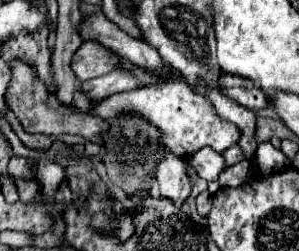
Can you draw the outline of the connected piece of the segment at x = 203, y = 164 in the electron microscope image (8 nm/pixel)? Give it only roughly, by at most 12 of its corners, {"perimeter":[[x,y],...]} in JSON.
{"perimeter":[[200,149],[188,161],[196,175],[218,179],[226,169],[222,155]]}

